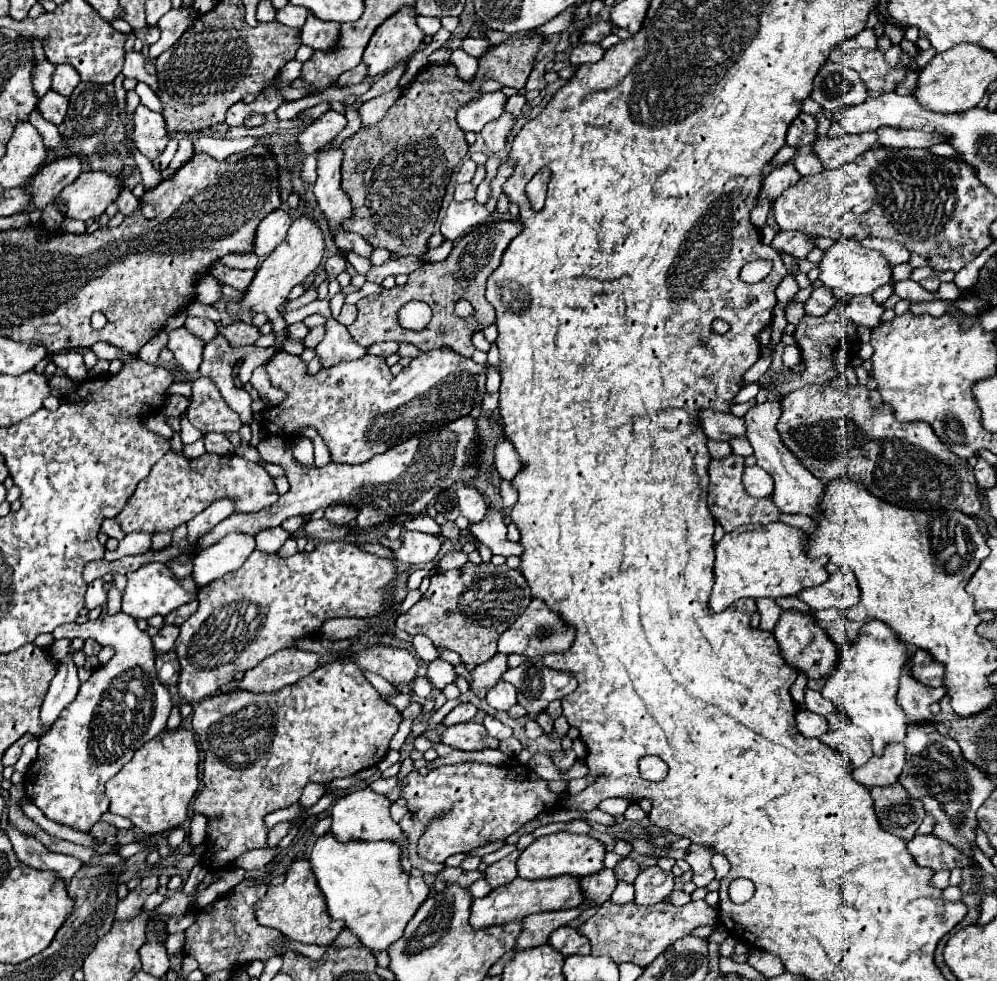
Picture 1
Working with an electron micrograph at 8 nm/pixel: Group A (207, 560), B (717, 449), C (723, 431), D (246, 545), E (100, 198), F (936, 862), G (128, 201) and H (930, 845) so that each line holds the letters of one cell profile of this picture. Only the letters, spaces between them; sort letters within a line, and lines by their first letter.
A D
B
C
E
F H
G

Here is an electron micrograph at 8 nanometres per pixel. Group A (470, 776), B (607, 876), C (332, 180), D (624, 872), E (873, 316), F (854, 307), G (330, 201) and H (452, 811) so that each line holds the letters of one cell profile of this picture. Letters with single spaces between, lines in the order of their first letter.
A H
B
C G
D
E F

